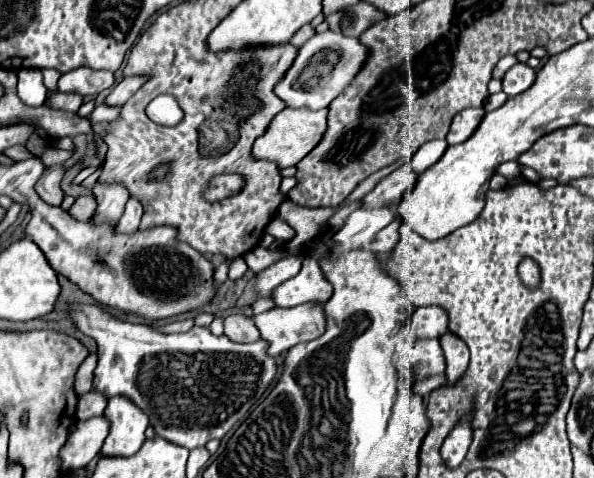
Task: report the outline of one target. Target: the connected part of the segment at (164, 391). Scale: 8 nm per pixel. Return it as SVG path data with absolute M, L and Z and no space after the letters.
M75 303L69 305L69 317L73 323L89 337L97 341L99 363L95 369L93 391L103 393L107 399L115 395L129 397L147 415L155 433L181 447L195 449L205 447L211 439L223 439L229 429L247 419L251 407L259 401L265 389L277 375L277 359L267 355L267 341L259 339L255 343L235 343L225 335L213 335L209 327L191 327L187 333L159 333L149 325L137 325L119 321L99 303Z

